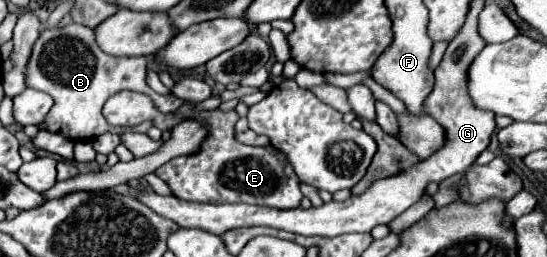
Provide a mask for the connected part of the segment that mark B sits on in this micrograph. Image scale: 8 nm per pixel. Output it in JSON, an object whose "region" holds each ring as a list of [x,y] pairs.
{"region":[[[71,23],[63,29],[43,31],[33,45],[31,59],[25,67],[25,83],[31,89],[49,93],[55,103],[43,123],[39,123],[37,127],[75,141],[89,141],[103,133],[123,133],[125,129],[105,123],[105,117],[101,115],[103,103],[123,89],[149,95],[161,113],[177,111],[177,107],[183,103],[181,99],[177,99],[175,95],[159,95],[147,85],[145,63],[145,57],[113,57],[103,53],[95,43],[95,31],[79,23]]]}

